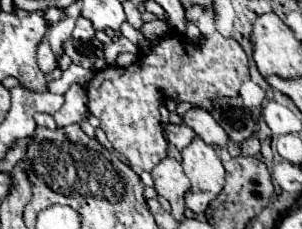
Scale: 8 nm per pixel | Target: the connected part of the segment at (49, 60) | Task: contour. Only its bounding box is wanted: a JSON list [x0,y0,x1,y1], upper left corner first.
[38,41,58,73]

